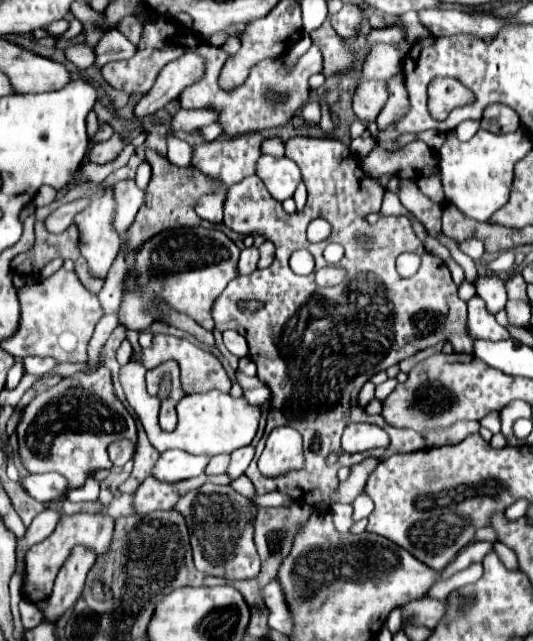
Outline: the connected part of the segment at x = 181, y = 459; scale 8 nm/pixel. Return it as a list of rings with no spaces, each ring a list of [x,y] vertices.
[[[169,450],[159,456],[159,460],[155,462],[155,466],[151,470],[151,476],[161,482],[173,484],[173,482],[203,474],[207,462],[209,462],[207,456],[193,456],[193,454],[187,454],[181,450]]]

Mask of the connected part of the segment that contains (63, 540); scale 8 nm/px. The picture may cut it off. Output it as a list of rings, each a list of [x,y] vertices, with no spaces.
[[[79,512],[73,516],[63,516],[53,530],[53,534],[43,540],[41,544],[33,546],[27,556],[25,556],[25,580],[23,580],[23,600],[31,604],[39,604],[49,598],[49,592],[53,590],[55,576],[63,562],[71,556],[75,546],[85,546],[93,550],[97,556],[105,556],[111,548],[111,538],[113,538],[113,518],[103,516],[103,514],[89,514],[89,512]]]

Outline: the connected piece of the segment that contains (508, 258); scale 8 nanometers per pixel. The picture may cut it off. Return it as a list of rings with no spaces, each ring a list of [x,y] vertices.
[[[514,251],[503,252],[501,256],[493,260],[491,263],[488,263],[486,268],[491,272],[502,272],[509,271],[514,265],[515,253]]]

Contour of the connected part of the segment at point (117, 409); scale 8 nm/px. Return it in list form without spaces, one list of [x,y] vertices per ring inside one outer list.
[[[101,366],[93,374],[77,372],[65,380],[61,380],[57,386],[49,388],[43,394],[37,394],[25,408],[25,414],[17,426],[17,440],[19,440],[19,458],[23,466],[31,474],[41,474],[41,472],[59,472],[69,480],[69,488],[81,488],[89,470],[101,470],[101,468],[111,468],[109,456],[107,456],[107,446],[115,440],[131,440],[137,444],[137,428],[133,416],[127,412],[127,408],[121,404],[121,400],[113,392],[113,380],[109,368]]]

